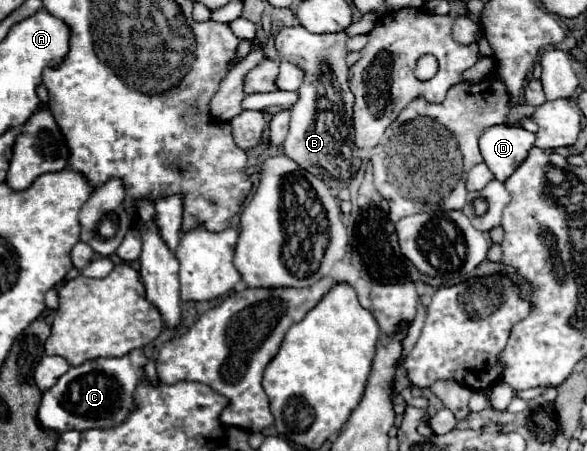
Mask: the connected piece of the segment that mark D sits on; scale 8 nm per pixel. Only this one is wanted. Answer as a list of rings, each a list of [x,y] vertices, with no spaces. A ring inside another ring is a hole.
[[[493,125],[479,137],[483,161],[499,181],[507,181],[513,175],[531,147],[535,147],[535,135],[523,127]]]

